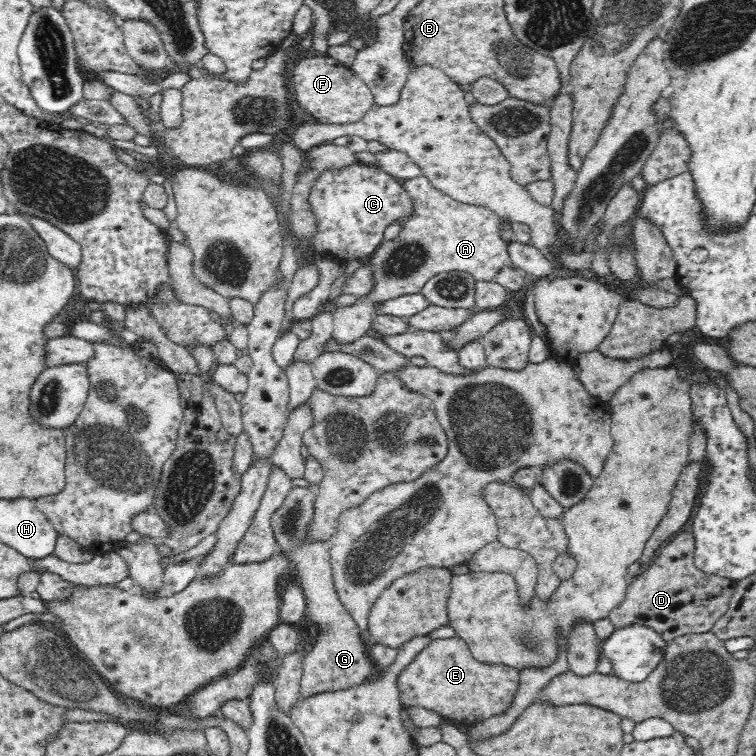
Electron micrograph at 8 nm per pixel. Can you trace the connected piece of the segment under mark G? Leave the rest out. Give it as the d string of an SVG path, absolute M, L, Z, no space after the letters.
M295 486L287 492L284 502L274 511L270 518L278 551L296 563L295 576L303 589L307 600L305 618L318 628L318 636L312 644L312 650L305 654L302 664L303 675L300 697L307 697L326 691L354 688L366 680L375 678L374 665L366 655L366 639L356 621L348 614L340 602L333 585L329 543L310 541L309 526L315 513L315 489Z

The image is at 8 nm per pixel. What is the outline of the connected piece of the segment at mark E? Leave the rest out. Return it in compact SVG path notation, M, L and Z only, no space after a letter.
M455 636L432 639L398 675L398 694L403 706L427 708L456 723L474 726L507 711L519 684L518 669L476 660L465 640Z

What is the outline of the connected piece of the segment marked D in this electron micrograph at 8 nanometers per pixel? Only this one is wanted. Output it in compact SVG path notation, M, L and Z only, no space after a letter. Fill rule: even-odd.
M685 532L673 536L670 542L663 546L664 548L659 549L656 558L652 558L638 576L630 579L624 600L610 611L608 618L614 628L628 625L647 626L656 630L667 642L682 635L712 630L716 620L728 610L728 602L738 582L700 571L694 564L695 545L694 536L690 532Z

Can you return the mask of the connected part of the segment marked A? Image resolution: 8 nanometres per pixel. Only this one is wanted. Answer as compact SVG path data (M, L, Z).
M424 175L402 181L414 211L400 222L401 230L393 240L380 244L366 260L371 268L373 289L350 306L338 307L333 313L332 339L351 343L370 333L371 319L386 300L418 294L430 278L447 272L470 273L477 282L494 281L494 276L512 262L508 243L500 237L500 217L488 208L464 205L434 188Z

